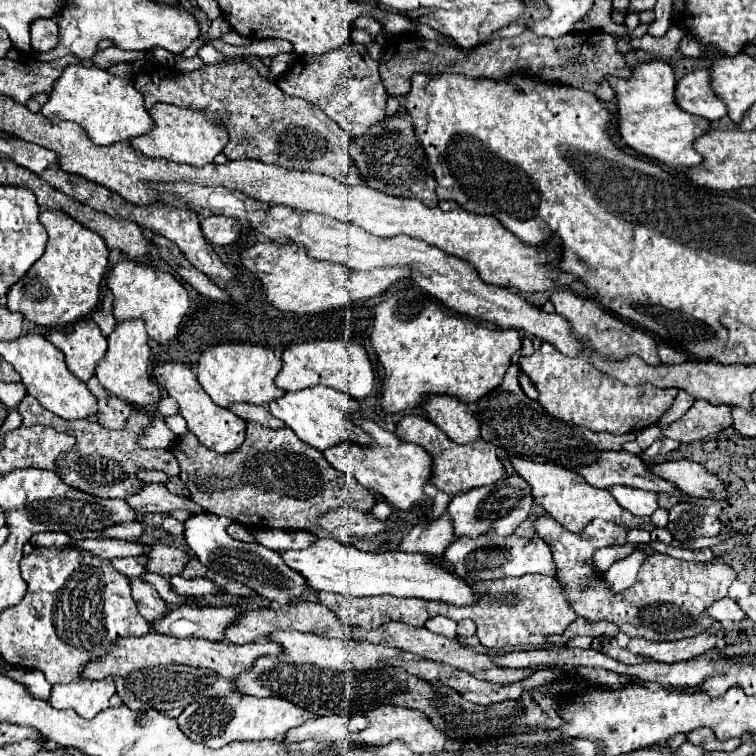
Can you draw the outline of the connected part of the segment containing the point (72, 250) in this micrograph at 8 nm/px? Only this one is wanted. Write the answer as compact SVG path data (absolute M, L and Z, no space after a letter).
M47 210L39 214L49 240L43 256L27 270L27 274L11 286L7 294L7 308L21 312L27 320L45 328L65 328L89 316L99 304L99 286L107 272L107 246L99 234L93 234L77 220L61 210Z

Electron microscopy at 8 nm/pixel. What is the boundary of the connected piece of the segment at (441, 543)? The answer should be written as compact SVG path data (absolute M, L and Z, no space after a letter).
M441 514L435 520L419 520L419 524L399 542L401 552L423 552L441 556L445 548L455 540L453 520Z

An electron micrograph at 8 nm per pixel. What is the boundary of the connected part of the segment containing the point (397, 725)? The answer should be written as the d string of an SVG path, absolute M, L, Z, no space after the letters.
M377 706L365 711L364 715L371 724L369 724L369 728L365 728L361 732L361 740L365 744L371 744L371 746L385 746L385 744L389 744L393 740L403 740L411 748L411 752L437 754L437 752L445 750L445 744L453 742L439 728L435 728L431 724L431 720L419 710L409 710L409 708L399 706Z

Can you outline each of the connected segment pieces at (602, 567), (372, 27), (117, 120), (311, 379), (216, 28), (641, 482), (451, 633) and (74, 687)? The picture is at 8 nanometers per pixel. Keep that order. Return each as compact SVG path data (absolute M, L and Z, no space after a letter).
M631 543L598 549L593 555L595 571L600 574L605 573L615 560L626 558L633 550L634 546Z
M359 16L355 20L355 28L359 30L369 30L373 36L381 30L381 22L375 18L375 16Z
M69 64L55 80L49 100L41 106L41 114L51 120L67 120L79 124L93 144L109 146L135 136L141 136L153 128L149 112L143 108L143 96L135 90L129 76L113 76L107 70L95 66Z
M351 338L337 340L313 340L289 346L283 356L283 368L275 378L275 384L283 390L299 390L309 386L329 386L347 392L355 400L363 400L373 390L373 370L369 356L361 344Z
M219 16L212 21L212 24L207 32L207 35L210 38L218 39L221 38L222 35L231 31L232 28L230 24L223 18L223 16Z
M603 452L601 458L597 458L591 466L581 466L575 470L595 488L625 484L651 492L677 494L677 488L673 484L653 476L649 472L649 466L631 452Z
M435 616L435 618L427 620L425 628L427 628L427 630L431 630L431 632L437 632L437 634L443 634L443 636L455 638L455 628L457 628L457 624L455 624L451 618Z
M79 680L75 684L53 686L49 704L57 710L75 710L81 718L91 720L101 710L109 708L109 698L115 694L113 680Z

